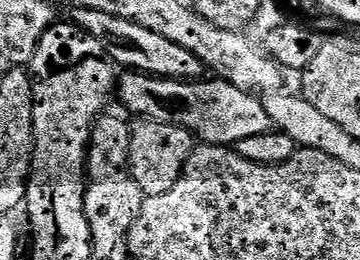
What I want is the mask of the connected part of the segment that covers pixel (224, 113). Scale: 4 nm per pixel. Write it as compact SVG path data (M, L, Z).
M125 71L119 77L119 93L121 89L122 103L131 112L138 113L138 118L161 121L163 124L195 131L202 142L210 145L233 147L243 139L251 139L251 135L270 132L271 124L267 111L254 94L244 93L239 87L220 79L205 80L194 83L157 77L151 73Z

